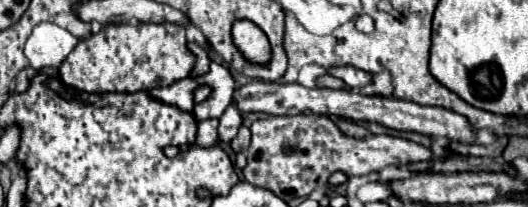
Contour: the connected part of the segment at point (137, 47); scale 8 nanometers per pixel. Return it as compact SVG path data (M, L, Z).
M139 23L139 25L109 25L103 27L99 33L81 39L79 45L69 53L69 57L59 67L59 79L61 83L85 91L85 93L137 93L141 89L155 89L171 85L183 77L187 77L193 71L195 57L187 49L185 41L185 29L179 25L153 25L153 23Z

